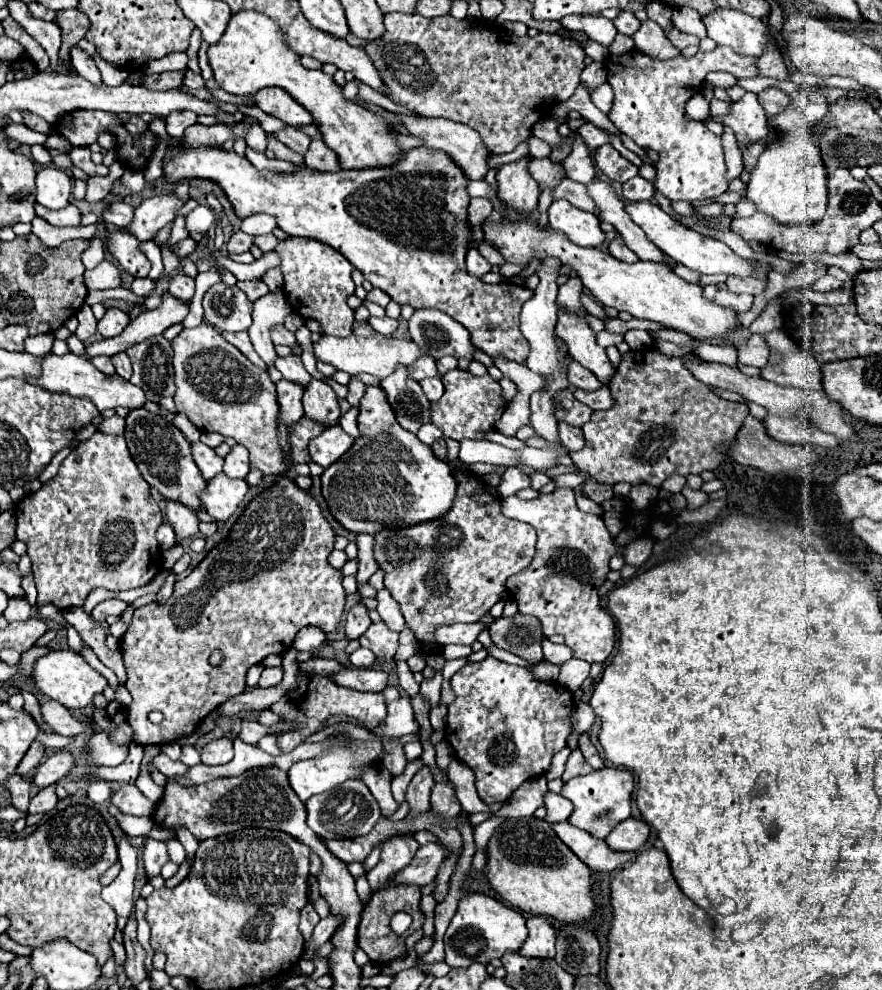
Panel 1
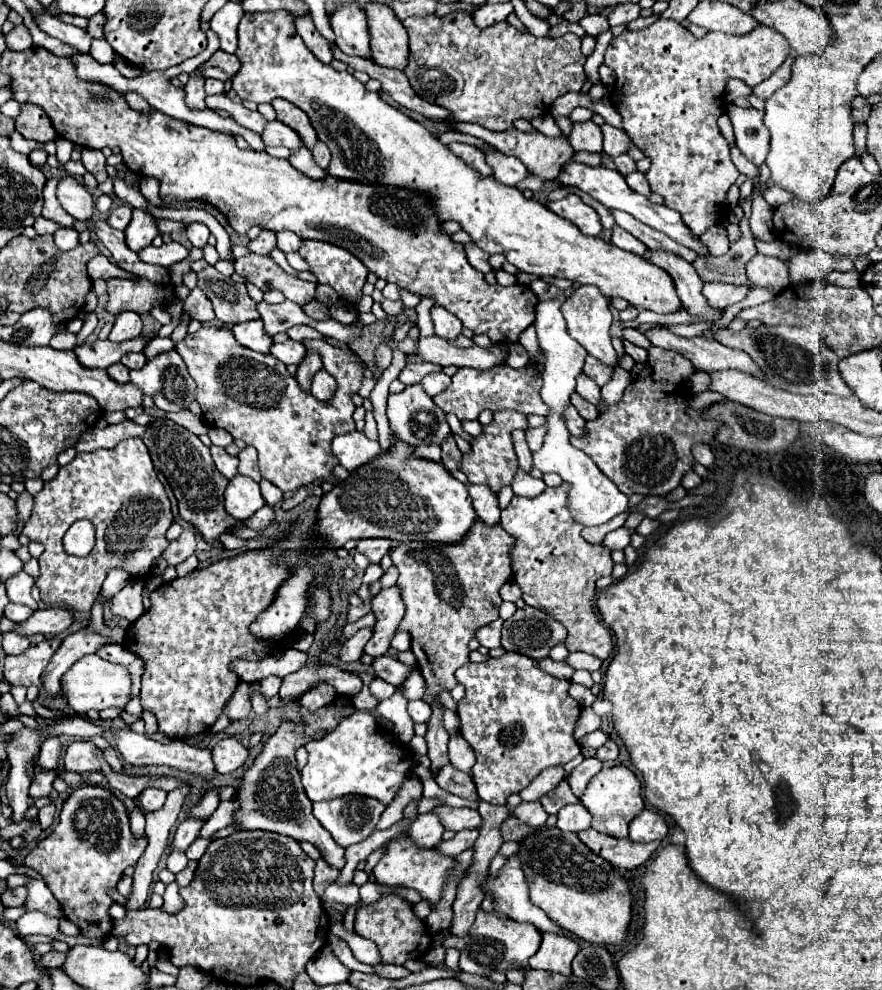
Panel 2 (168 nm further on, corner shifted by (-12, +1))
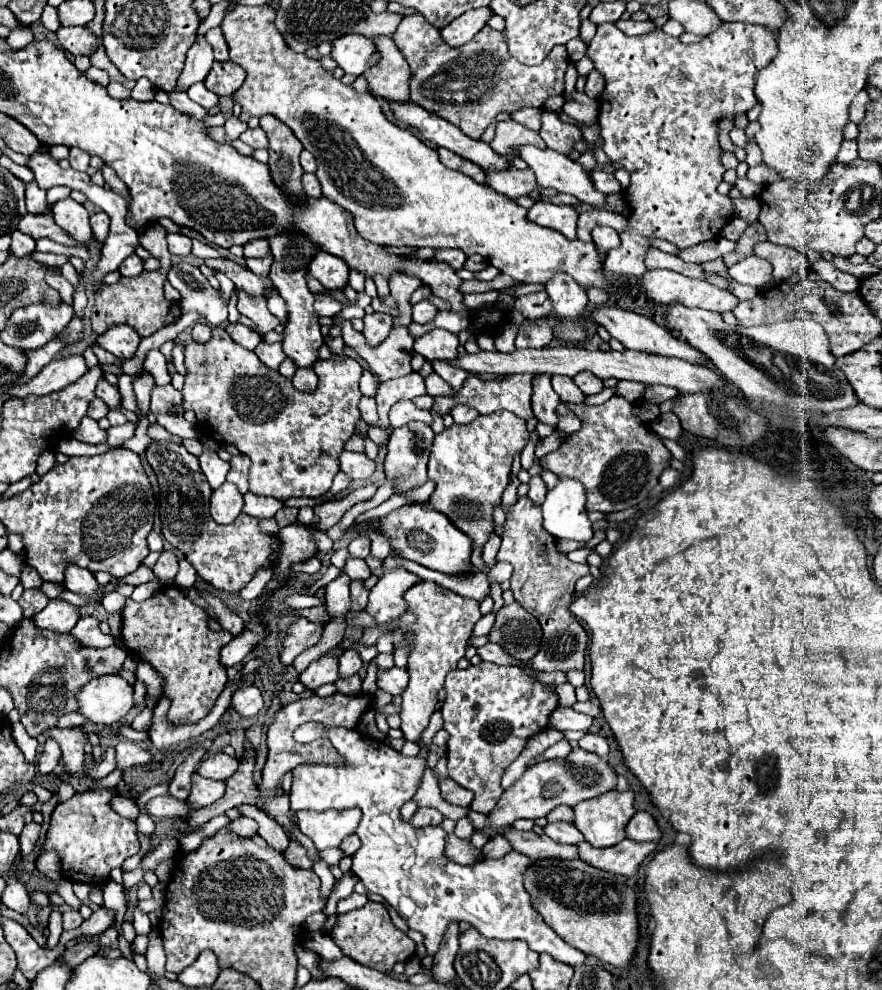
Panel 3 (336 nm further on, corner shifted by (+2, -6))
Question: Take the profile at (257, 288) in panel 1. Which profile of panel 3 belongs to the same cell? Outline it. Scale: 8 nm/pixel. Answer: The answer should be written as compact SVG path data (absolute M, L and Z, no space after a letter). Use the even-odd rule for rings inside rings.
M270 295L270 297L268 297L268 309L270 309L282 323L286 323L286 317L288 317L288 313L286 313L286 303L284 303L284 299L282 299L280 295Z

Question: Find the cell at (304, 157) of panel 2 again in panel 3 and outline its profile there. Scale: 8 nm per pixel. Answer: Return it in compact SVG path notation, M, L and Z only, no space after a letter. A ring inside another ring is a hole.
M304 173L302 175L302 187L304 187L304 193L308 197L320 197L322 195L320 183L318 183L318 179L316 179L314 173Z

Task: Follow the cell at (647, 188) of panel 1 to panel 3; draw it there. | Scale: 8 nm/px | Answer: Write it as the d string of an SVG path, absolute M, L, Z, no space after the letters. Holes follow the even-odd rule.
M592 171L590 173L590 179L592 183L596 185L598 191L602 191L604 195L616 195L616 193L622 193L622 185L616 181L614 173L606 173L606 171Z

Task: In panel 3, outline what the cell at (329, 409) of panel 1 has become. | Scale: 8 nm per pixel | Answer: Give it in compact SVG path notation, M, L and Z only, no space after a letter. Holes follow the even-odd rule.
M306 367L306 369L296 369L296 375L294 375L294 379L292 379L292 385L294 385L298 391L310 393L310 391L316 389L318 377L316 377L316 373L314 373L310 367Z

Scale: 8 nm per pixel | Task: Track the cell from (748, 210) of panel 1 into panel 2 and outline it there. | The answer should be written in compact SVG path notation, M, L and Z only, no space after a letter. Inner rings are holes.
M768 186L764 190L764 200L774 208L774 206L780 206L784 202L788 202L792 198L792 194L780 186Z

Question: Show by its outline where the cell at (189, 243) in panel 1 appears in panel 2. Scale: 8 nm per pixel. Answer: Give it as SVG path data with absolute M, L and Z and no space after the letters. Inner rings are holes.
M170 242L170 244L162 244L160 248L154 248L154 246L148 246L144 250L138 252L140 254L140 260L142 262L148 262L148 264L158 264L158 266L172 266L184 258L188 258L188 250L178 244L178 242Z

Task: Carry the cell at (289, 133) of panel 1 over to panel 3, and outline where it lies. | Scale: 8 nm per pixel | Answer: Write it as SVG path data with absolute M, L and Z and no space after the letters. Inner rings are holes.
M260 127L244 131L244 133L240 135L240 139L242 139L244 143L248 143L252 149L266 149L266 145L268 145L268 141L266 141L266 133L264 133Z

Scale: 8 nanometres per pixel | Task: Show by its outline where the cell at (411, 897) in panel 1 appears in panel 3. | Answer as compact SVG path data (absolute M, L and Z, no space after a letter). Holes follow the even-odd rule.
M368 901L362 909L338 915L334 927L330 929L330 937L342 949L344 955L348 955L350 959L354 959L366 967L382 971L382 973L390 973L394 963L408 961L416 953L416 943L406 933L398 931L392 925L386 907L382 903L374 903L374 901Z

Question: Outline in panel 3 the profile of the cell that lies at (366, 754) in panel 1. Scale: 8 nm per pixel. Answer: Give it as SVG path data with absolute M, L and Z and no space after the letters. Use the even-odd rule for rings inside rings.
M306 723L298 727L294 732L294 739L297 742L312 742L316 737L326 735L334 743L338 743L338 753L344 759L342 765L300 765L294 769L294 783L290 789L290 807L292 811L300 809L314 809L314 811L326 811L326 809L348 809L348 807L358 807L362 809L362 817L355 833L362 841L362 847L352 855L352 871L356 877L364 883L368 893L378 893L382 895L398 913L400 917L406 919L410 929L420 931L426 941L428 955L434 955L438 951L440 939L448 927L450 921L470 921L484 937L490 939L524 939L532 951L536 953L548 953L554 959L568 963L568 965L582 965L590 963L588 955L580 953L578 949L572 949L568 943L564 943L544 921L542 917L532 909L530 905L530 895L526 893L522 885L522 875L524 871L532 865L532 861L516 851L510 851L502 859L484 859L476 865L458 865L452 859L444 855L444 829L442 827L424 827L424 829L414 829L408 821L404 823L400 819L400 807L412 799L416 793L426 761L418 757L404 757L402 753L394 751L388 743L374 741L366 735L362 735L358 729L322 729L322 725L316 723Z

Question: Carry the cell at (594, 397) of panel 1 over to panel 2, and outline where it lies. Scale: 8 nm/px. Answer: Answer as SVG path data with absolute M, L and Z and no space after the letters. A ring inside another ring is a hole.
M580 374L580 376L576 378L576 392L578 392L584 400L588 400L590 404L594 404L594 406L600 404L600 388L598 388L596 382L592 382L586 374Z

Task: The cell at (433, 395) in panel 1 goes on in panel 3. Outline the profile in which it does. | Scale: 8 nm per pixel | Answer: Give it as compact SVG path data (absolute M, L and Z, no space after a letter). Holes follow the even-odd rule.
M410 373L406 377L398 377L386 383L380 383L378 393L376 393L376 403L378 403L378 413L380 421L376 427L387 429L390 427L388 414L390 407L400 401L400 399L414 399L418 395L426 395L426 385L420 373Z

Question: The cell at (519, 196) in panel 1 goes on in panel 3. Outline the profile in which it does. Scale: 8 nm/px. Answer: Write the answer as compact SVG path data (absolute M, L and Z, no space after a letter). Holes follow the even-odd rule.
M512 119L496 125L496 137L490 141L490 147L496 153L502 153L502 157L514 159L518 155L518 147L524 147L524 145L536 145L540 149L546 149L546 143L536 131L530 131Z

